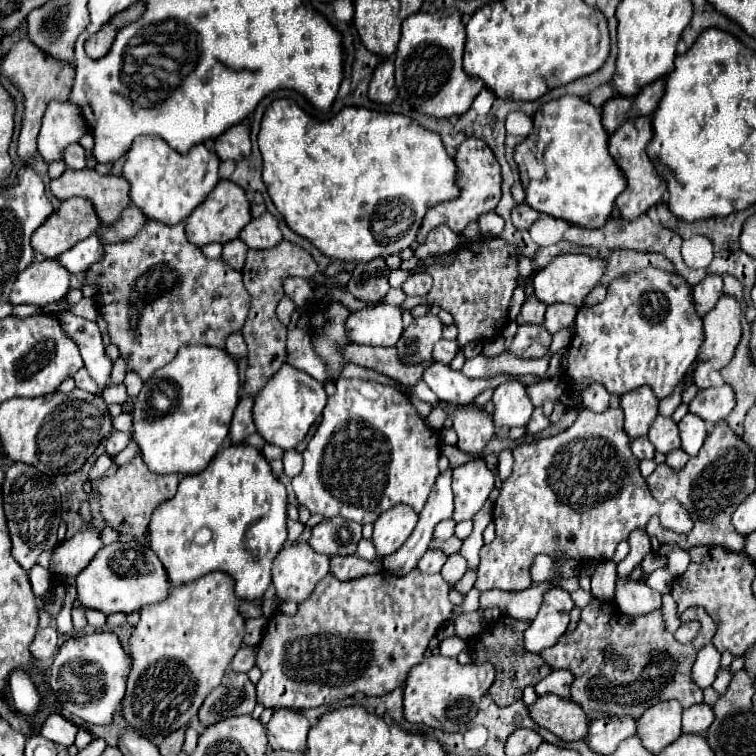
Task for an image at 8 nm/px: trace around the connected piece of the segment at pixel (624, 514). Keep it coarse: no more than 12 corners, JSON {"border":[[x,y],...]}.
{"border":[[623,409],[517,445],[479,591],[613,557],[659,513]]}

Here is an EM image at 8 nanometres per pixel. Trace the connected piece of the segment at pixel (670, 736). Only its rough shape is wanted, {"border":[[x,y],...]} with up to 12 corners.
{"border":[[661,701],[637,719],[635,735],[653,755],[681,735],[677,701]]}

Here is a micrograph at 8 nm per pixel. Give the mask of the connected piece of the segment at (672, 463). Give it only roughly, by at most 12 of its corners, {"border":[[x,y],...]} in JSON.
{"border":[[683,449],[667,455],[667,463],[673,471],[681,471],[689,455]]}

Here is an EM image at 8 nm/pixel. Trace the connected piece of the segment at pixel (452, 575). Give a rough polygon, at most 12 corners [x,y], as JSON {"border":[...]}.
{"border":[[459,553],[449,555],[441,575],[455,585],[465,571],[467,561]]}

